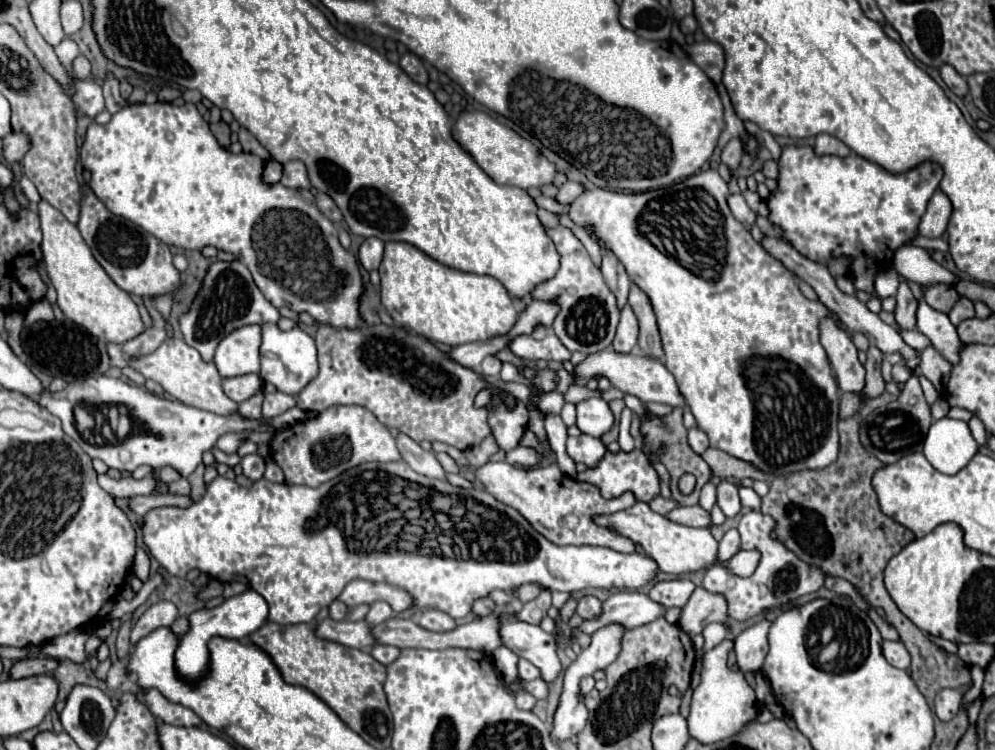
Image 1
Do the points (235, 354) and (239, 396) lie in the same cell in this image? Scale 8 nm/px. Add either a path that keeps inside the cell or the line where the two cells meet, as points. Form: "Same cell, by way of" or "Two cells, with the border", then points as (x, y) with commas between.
Two cells, with the border (223, 378), (240, 377), (241, 375), (248, 374), (259, 374)

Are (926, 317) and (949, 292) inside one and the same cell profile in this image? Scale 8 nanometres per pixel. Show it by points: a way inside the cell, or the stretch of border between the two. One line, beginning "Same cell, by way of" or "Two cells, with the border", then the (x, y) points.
Two cells, with the border (924, 299), (925, 303), (928, 303), (929, 307), (932, 307), (933, 309), (935, 309), (935, 311), (940, 311), (941, 313), (948, 314)

